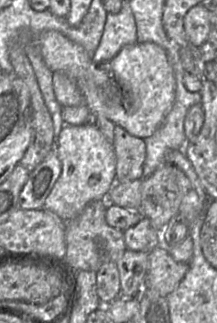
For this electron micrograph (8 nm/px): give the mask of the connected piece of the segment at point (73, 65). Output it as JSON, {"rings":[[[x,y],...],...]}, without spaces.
{"rings":[[[46,31],[39,48],[47,67],[73,78],[92,115],[103,115],[131,135],[145,139],[164,122],[175,100],[176,79],[166,51],[153,42],[124,46],[111,60],[94,63],[79,44],[58,31]]]}

